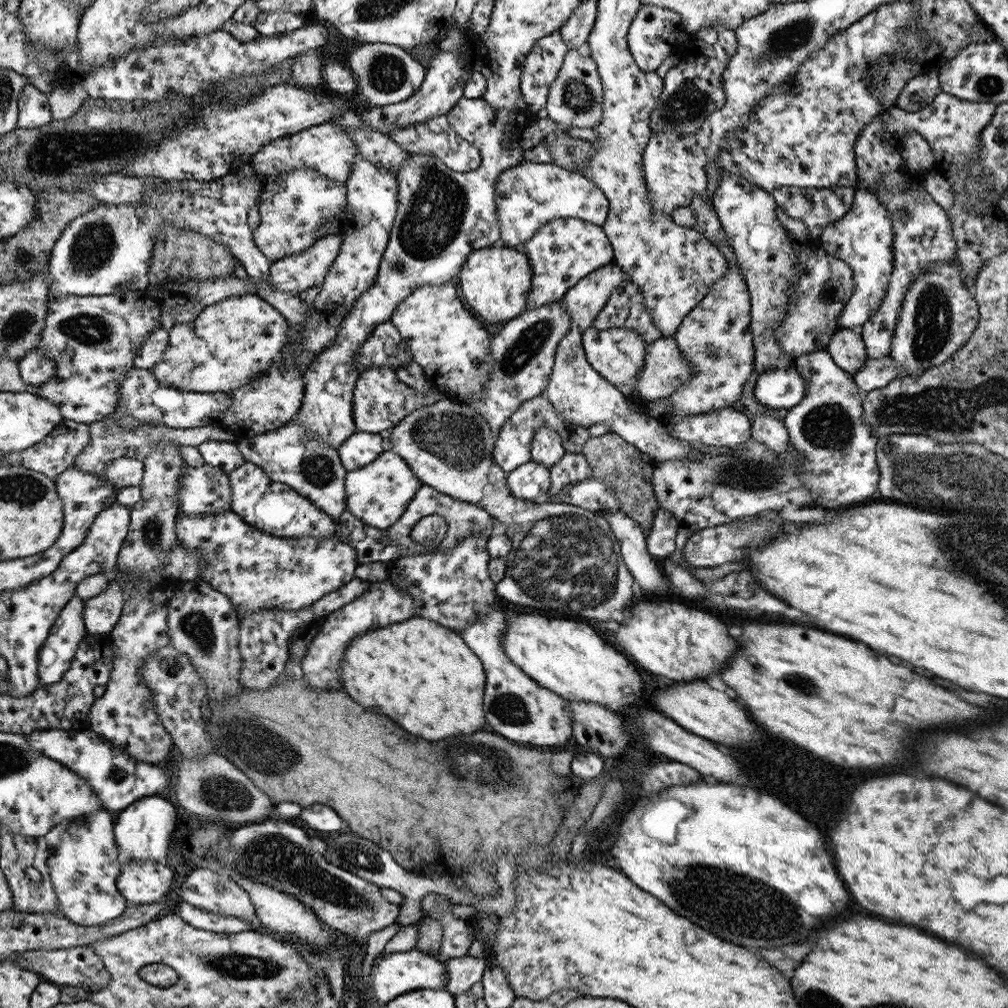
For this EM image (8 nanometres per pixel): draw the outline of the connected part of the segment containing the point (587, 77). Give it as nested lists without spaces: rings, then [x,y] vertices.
[[[569,49],[563,65],[552,82],[547,96],[547,116],[558,124],[574,128],[592,128],[600,124],[603,113],[603,84],[597,66],[590,56],[580,56],[577,49]]]

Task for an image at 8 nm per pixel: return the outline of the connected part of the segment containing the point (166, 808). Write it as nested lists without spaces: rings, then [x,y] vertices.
[[[147,796],[115,815],[116,826],[113,831],[116,833],[121,864],[136,859],[164,862],[164,858],[172,847],[172,832],[176,828],[176,808],[167,799],[161,796]]]

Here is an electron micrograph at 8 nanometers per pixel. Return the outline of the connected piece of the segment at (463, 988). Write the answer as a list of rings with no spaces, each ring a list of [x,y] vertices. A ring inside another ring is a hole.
[[[469,955],[447,960],[445,962],[449,972],[447,990],[454,997],[467,993],[471,986],[483,977],[485,961],[485,959],[476,959]]]

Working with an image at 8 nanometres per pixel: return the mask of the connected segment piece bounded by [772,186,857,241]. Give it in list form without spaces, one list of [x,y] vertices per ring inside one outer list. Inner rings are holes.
[[[781,186],[773,190],[773,197],[777,208],[781,208],[789,214],[792,219],[797,219],[808,228],[813,241],[816,241],[828,225],[839,222],[842,217],[852,208],[855,197],[855,187],[837,186],[832,188],[808,189],[807,191],[798,187]]]

